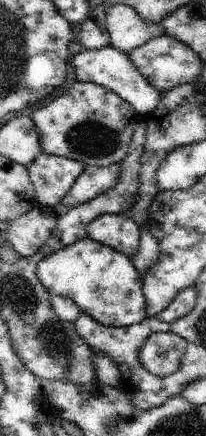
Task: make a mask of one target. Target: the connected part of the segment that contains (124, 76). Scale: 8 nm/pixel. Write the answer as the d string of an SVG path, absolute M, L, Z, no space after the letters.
M112 45L100 50L82 51L72 57L70 64L77 82L91 82L116 93L121 99L128 101L144 119L157 109L160 99L163 99L164 93L161 93L143 77L143 74L133 65L129 55Z

